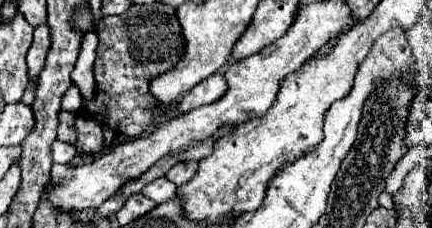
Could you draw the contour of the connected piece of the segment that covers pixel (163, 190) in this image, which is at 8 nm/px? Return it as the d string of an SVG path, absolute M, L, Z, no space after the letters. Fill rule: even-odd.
M162 176L162 178L146 184L142 188L142 194L148 196L150 200L154 200L156 204L162 204L162 202L172 200L176 196L176 186L170 180L166 180L166 176Z

